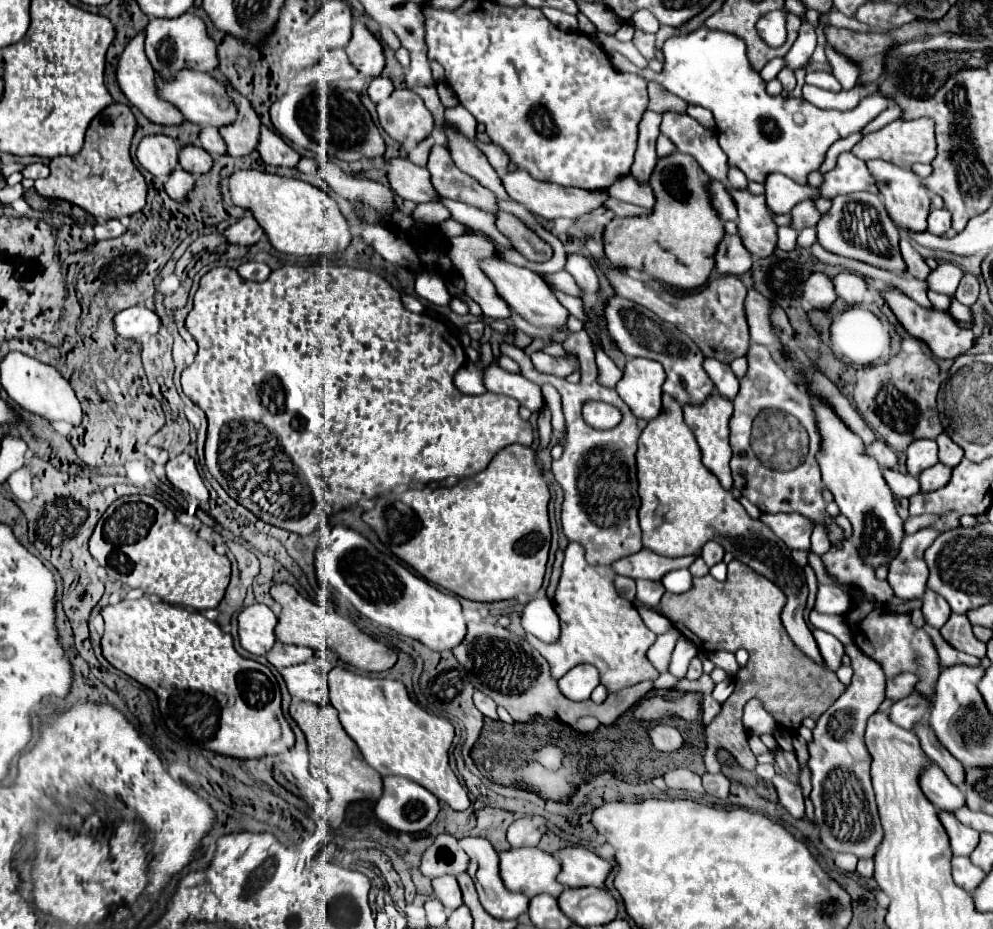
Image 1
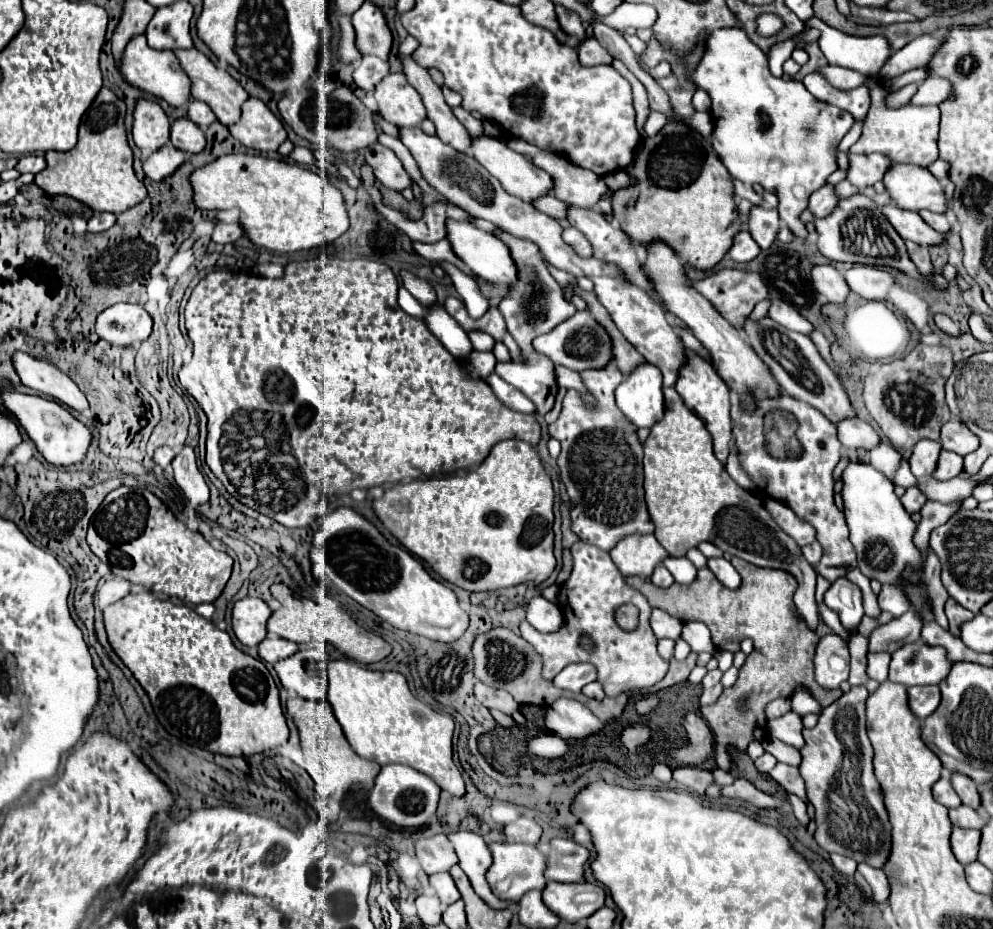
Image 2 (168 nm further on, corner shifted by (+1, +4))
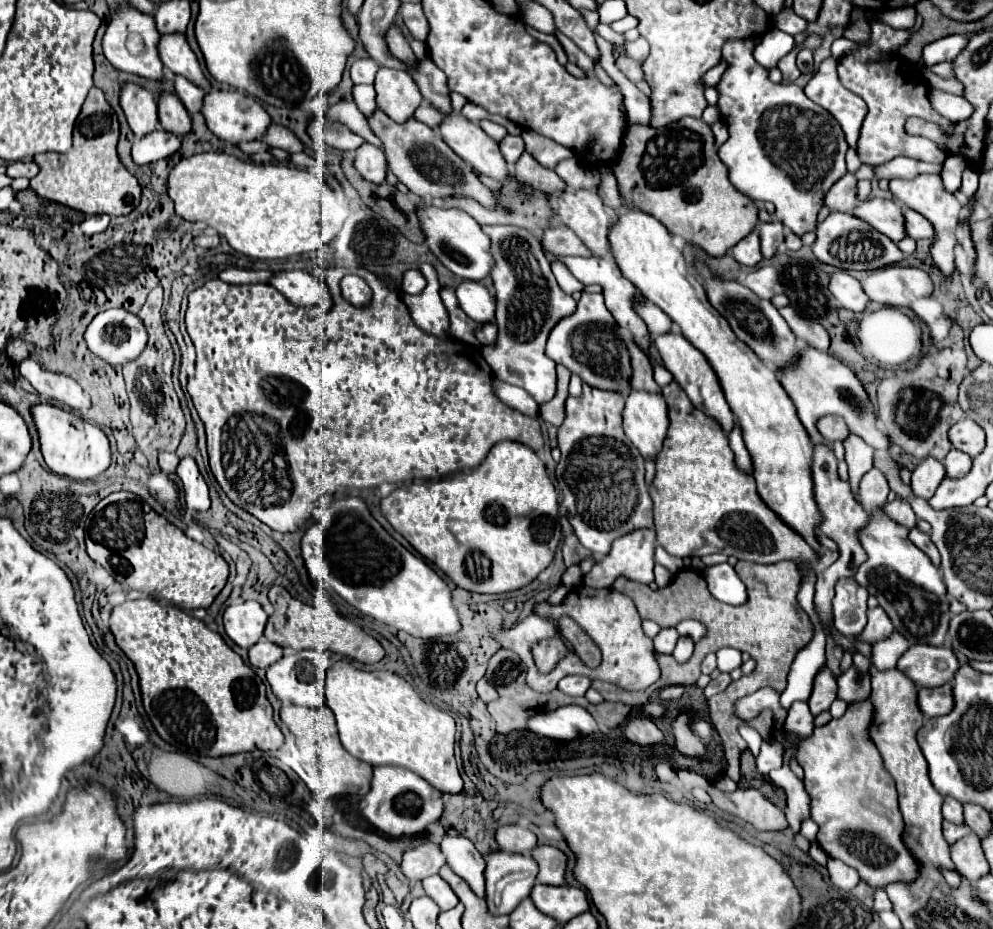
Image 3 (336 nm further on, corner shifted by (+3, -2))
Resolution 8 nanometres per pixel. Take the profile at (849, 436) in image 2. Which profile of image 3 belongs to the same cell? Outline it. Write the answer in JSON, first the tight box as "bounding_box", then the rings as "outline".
{"bounding_box":[816,415,850,443],"outline":[[[828,415],[828,417],[822,417],[818,423],[816,423],[818,431],[822,433],[822,437],[830,443],[834,441],[846,441],[846,437],[850,435],[850,429],[846,427],[844,419],[840,415]]]}

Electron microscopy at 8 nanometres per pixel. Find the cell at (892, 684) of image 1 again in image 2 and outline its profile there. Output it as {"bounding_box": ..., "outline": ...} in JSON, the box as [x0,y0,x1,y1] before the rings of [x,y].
{"bounding_box":[890,643,952,687],"outline":[[[908,643],[892,653],[890,681],[906,687],[936,685],[948,677],[952,663],[946,657],[944,647],[932,647],[926,643]]]}

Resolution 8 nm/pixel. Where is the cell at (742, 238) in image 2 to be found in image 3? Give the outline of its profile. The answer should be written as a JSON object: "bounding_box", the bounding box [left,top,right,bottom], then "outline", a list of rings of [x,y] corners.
{"bounding_box":[732,229,762,267],"outline":[[[756,229],[752,233],[748,233],[738,245],[734,245],[732,257],[740,265],[750,265],[750,267],[758,265],[762,255],[760,255],[760,241],[758,241],[758,231]]]}

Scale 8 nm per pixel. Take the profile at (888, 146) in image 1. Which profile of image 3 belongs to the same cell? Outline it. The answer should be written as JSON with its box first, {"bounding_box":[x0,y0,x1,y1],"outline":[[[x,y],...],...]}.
{"bounding_box":[840,21,950,165],"outline":[[[878,21],[870,23],[870,27],[872,27],[872,37],[866,43],[876,45],[884,53],[890,53],[890,59],[884,59],[880,63],[864,63],[852,55],[840,59],[840,83],[848,91],[854,91],[856,95],[860,95],[868,107],[866,119],[860,131],[860,139],[856,145],[856,153],[860,161],[866,165],[874,165],[874,163],[886,163],[898,155],[906,155],[906,157],[926,161],[926,163],[942,163],[946,155],[942,155],[942,151],[938,149],[934,141],[926,137],[906,135],[904,131],[908,117],[920,117],[920,119],[946,127],[946,131],[950,129],[950,121],[938,115],[928,101],[928,83],[922,71],[918,67],[906,67],[906,63],[902,63],[902,59],[898,59],[896,55],[896,49],[902,43],[906,43],[906,39],[910,37],[910,31],[892,29]]]}

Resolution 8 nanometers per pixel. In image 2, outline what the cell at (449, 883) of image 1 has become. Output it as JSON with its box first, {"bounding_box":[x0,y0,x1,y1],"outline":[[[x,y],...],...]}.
{"bounding_box":[430,873,460,907],"outline":[[[448,873],[430,875],[430,885],[434,887],[434,891],[440,897],[444,907],[448,907],[448,905],[452,905],[454,901],[460,899],[460,893],[458,893],[458,889],[456,889],[456,885],[454,885],[454,881]]]}

